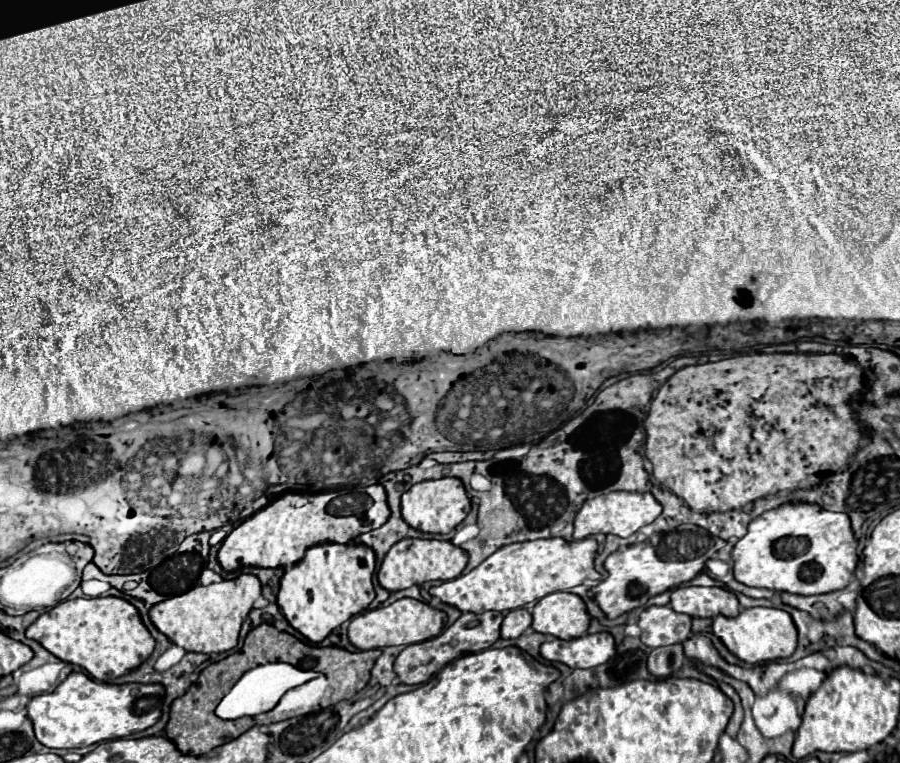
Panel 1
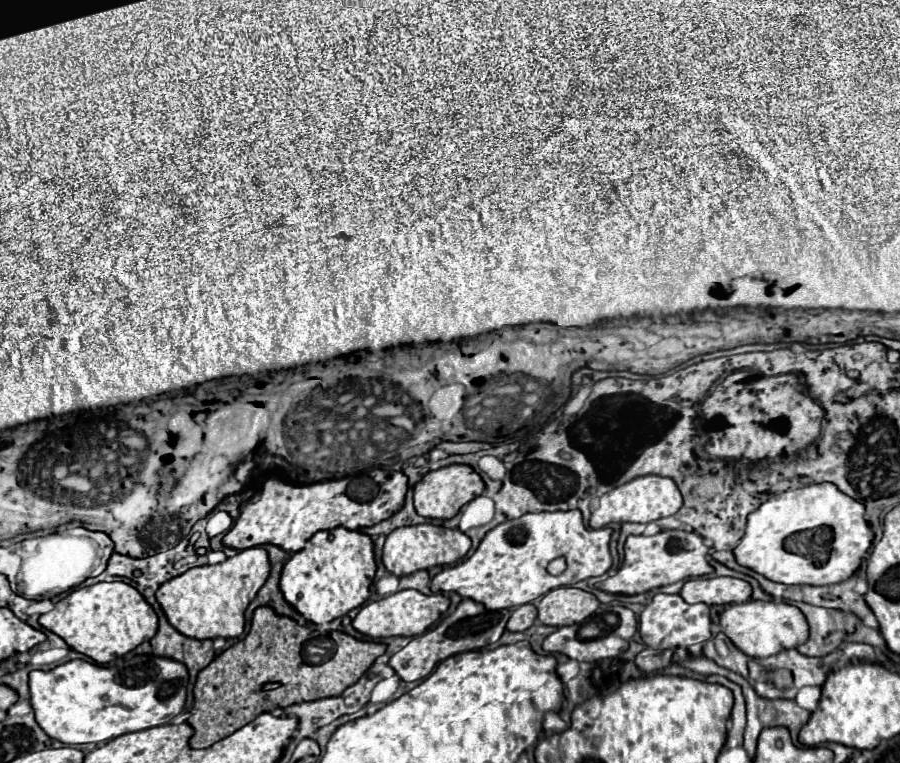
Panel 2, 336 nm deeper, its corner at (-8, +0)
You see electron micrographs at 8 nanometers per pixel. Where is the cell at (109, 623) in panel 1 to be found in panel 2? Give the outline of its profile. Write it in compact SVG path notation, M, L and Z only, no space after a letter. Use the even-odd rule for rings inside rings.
M99 582L69 592L51 612L39 616L39 624L61 636L69 648L89 656L97 664L109 664L155 636L157 614L135 586L127 582Z

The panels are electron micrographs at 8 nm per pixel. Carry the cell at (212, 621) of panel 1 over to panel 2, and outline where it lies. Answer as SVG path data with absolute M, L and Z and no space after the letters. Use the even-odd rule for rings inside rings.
M253 546L237 552L233 558L227 558L221 564L189 568L181 576L175 576L161 584L155 596L171 626L181 634L197 640L213 640L217 636L237 638L243 634L245 628L245 610L259 588L265 584L267 576L267 550L263 546Z

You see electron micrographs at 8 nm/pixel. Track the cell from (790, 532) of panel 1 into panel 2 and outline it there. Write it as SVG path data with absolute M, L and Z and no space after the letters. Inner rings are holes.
M821 482L769 496L747 516L745 536L737 544L735 558L741 566L781 584L825 586L847 580L867 556L873 530L865 522L865 506L843 494L835 484Z

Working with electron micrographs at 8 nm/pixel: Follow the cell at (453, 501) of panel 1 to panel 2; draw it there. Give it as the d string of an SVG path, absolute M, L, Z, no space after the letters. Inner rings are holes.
M451 464L433 472L427 472L419 484L415 484L415 510L425 518L453 518L467 502L481 496L485 490L483 478L467 464Z

